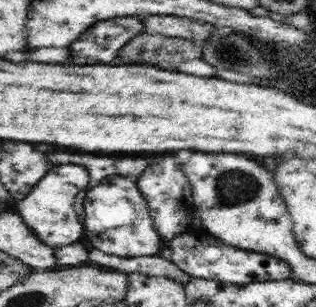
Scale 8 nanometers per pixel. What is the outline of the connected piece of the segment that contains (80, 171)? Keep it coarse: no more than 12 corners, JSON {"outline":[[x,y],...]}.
{"outline":[[84,165],[52,166],[16,212],[48,246],[82,238]]}

